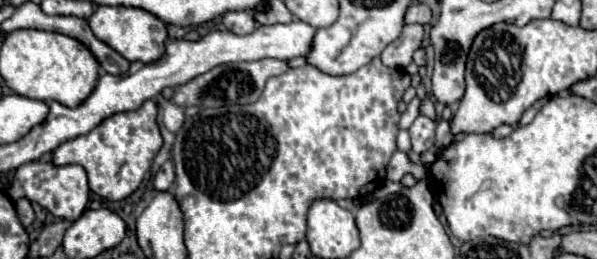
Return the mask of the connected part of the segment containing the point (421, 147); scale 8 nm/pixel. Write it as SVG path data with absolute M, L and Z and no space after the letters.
M418 116L414 120L414 124L410 126L410 136L412 136L412 150L416 154L422 154L434 146L434 130L436 130L434 120L426 116Z

